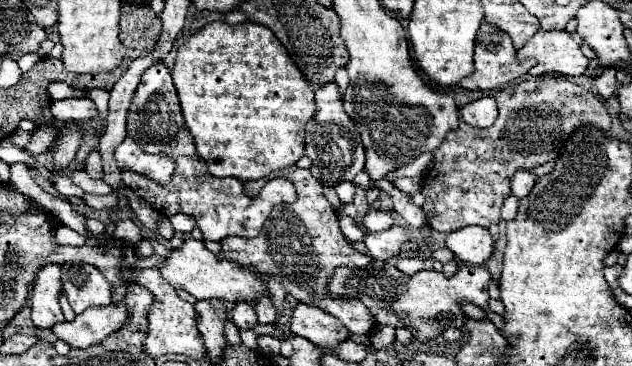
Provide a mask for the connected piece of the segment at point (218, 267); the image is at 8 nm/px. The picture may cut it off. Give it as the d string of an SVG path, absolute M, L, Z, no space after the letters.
M187 239L181 249L173 249L167 257L167 263L161 267L163 279L173 285L177 291L185 289L197 299L223 299L231 303L257 303L259 297L267 295L269 291L263 285L263 279L255 267L241 267L223 255L215 255L205 249L203 241Z

